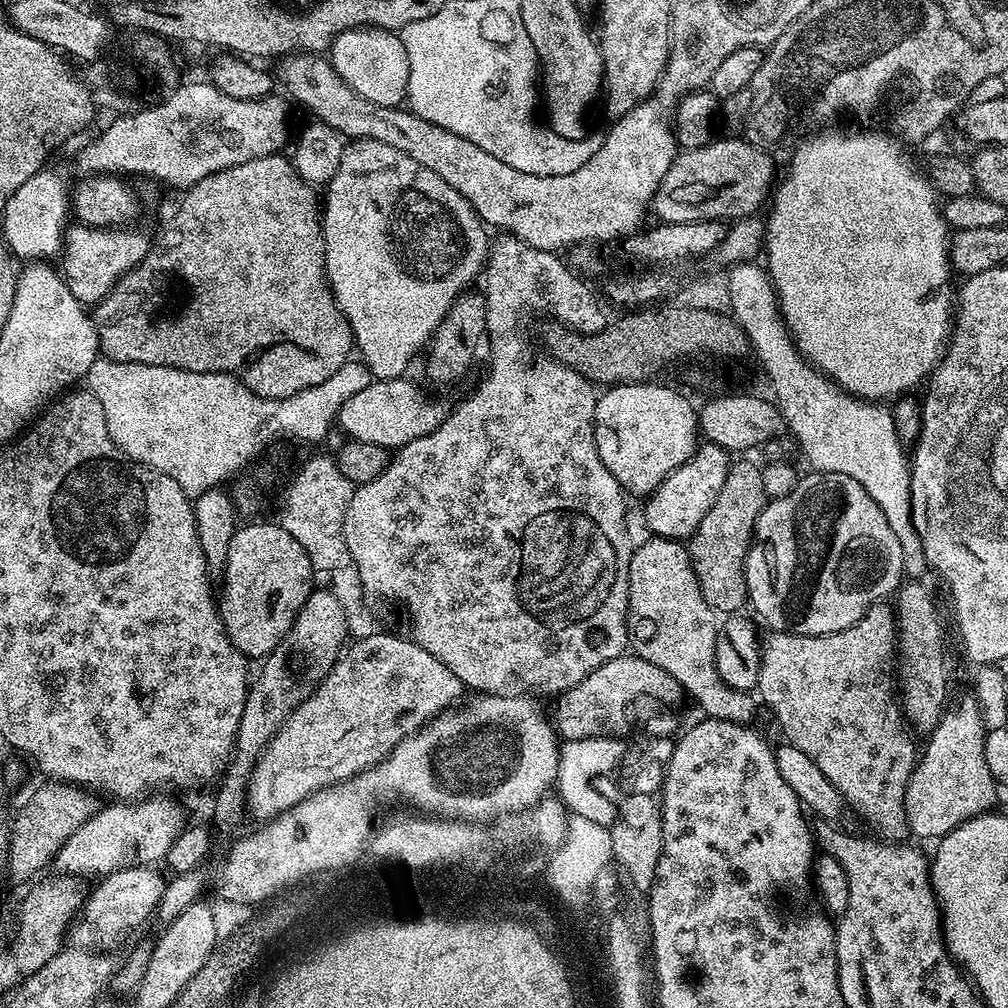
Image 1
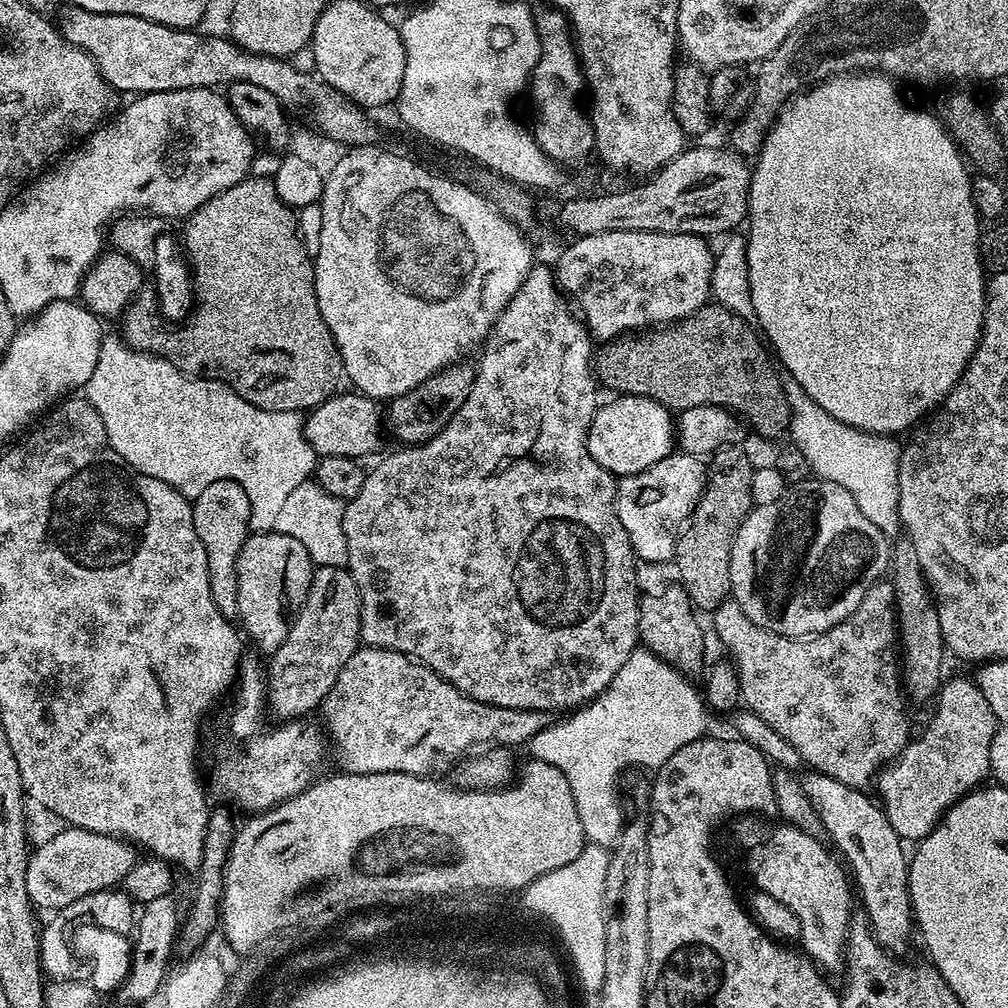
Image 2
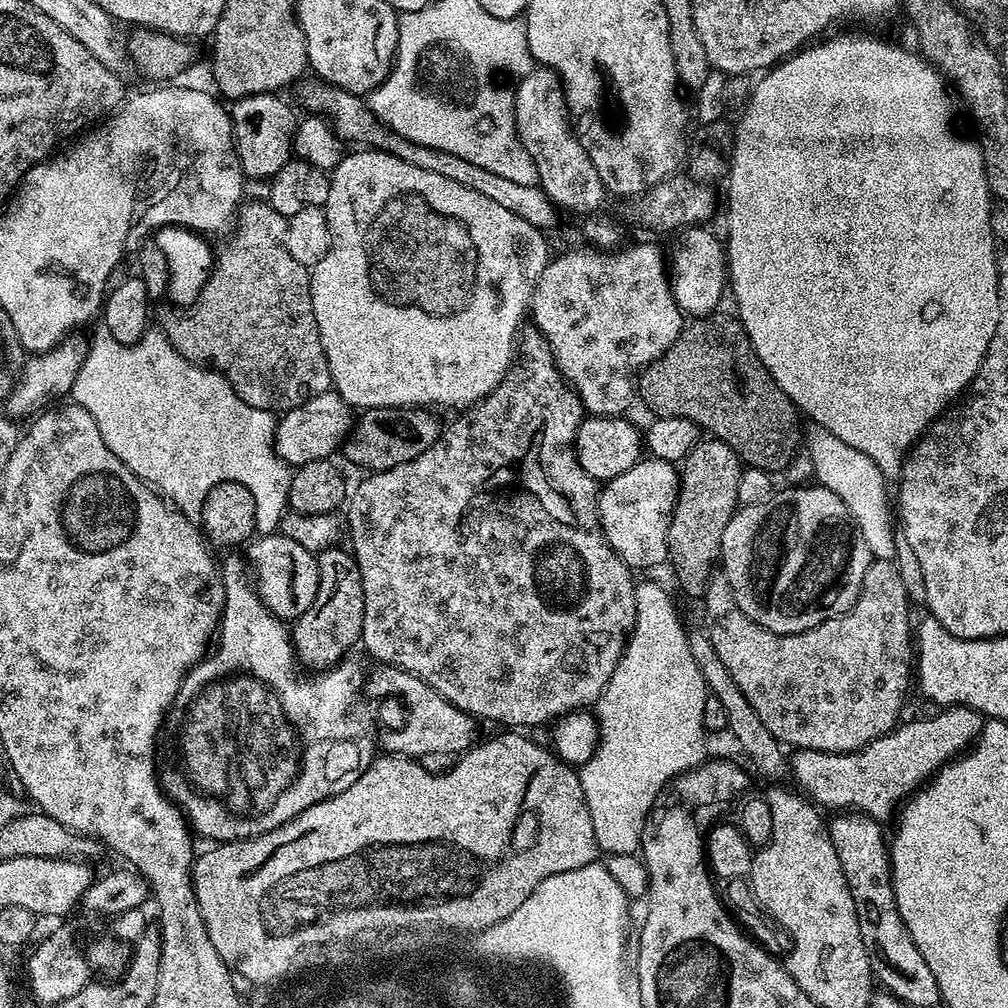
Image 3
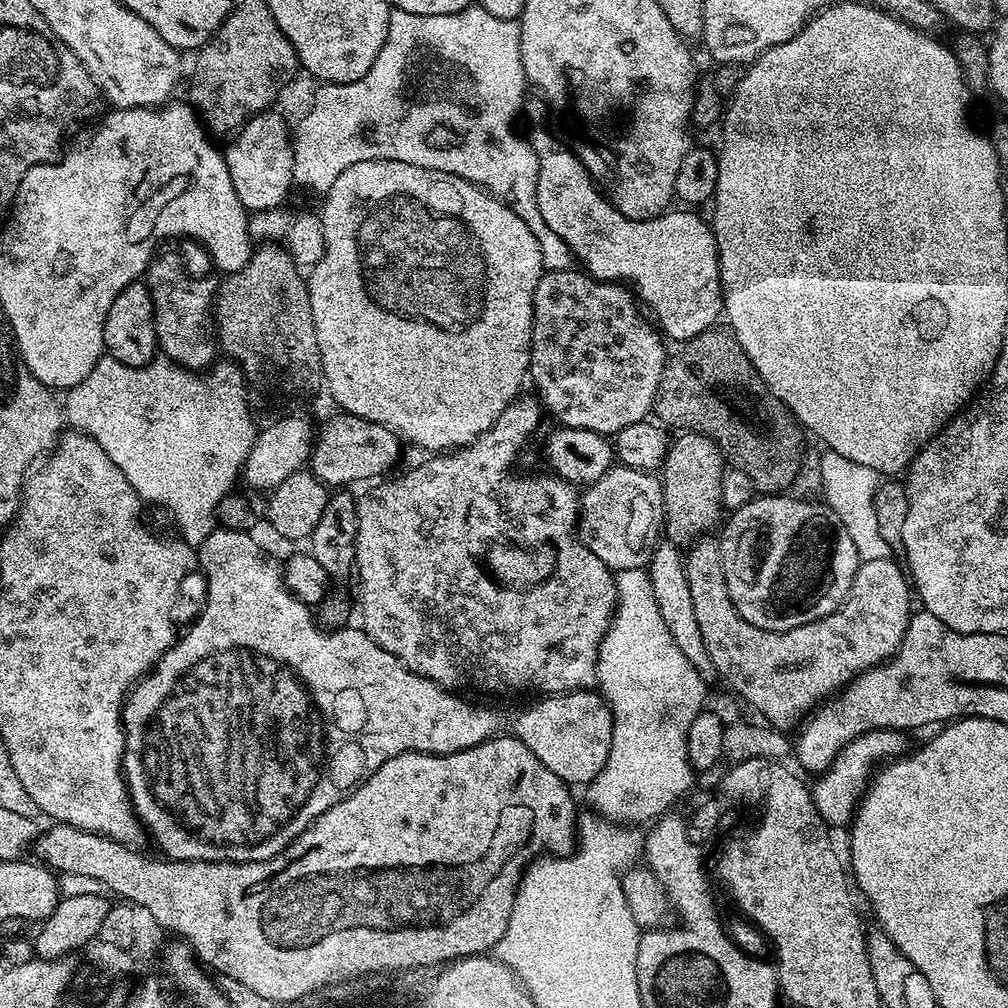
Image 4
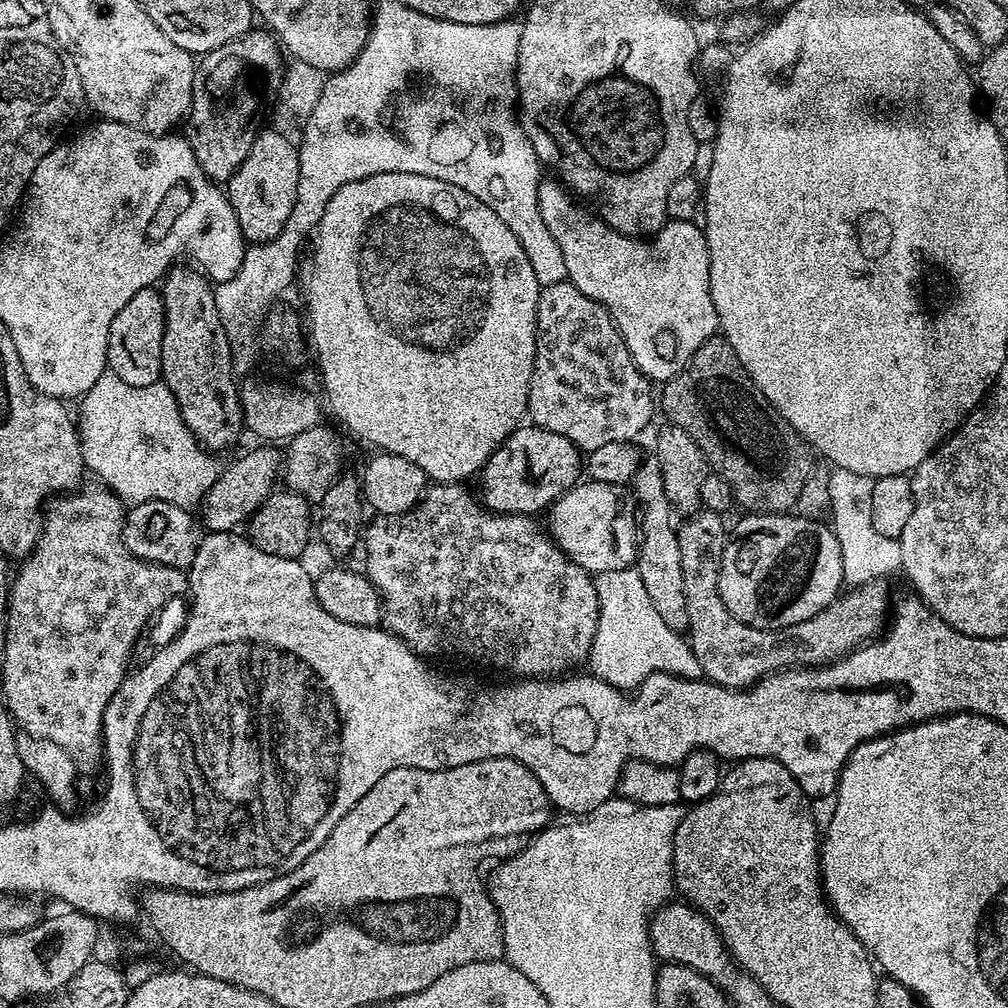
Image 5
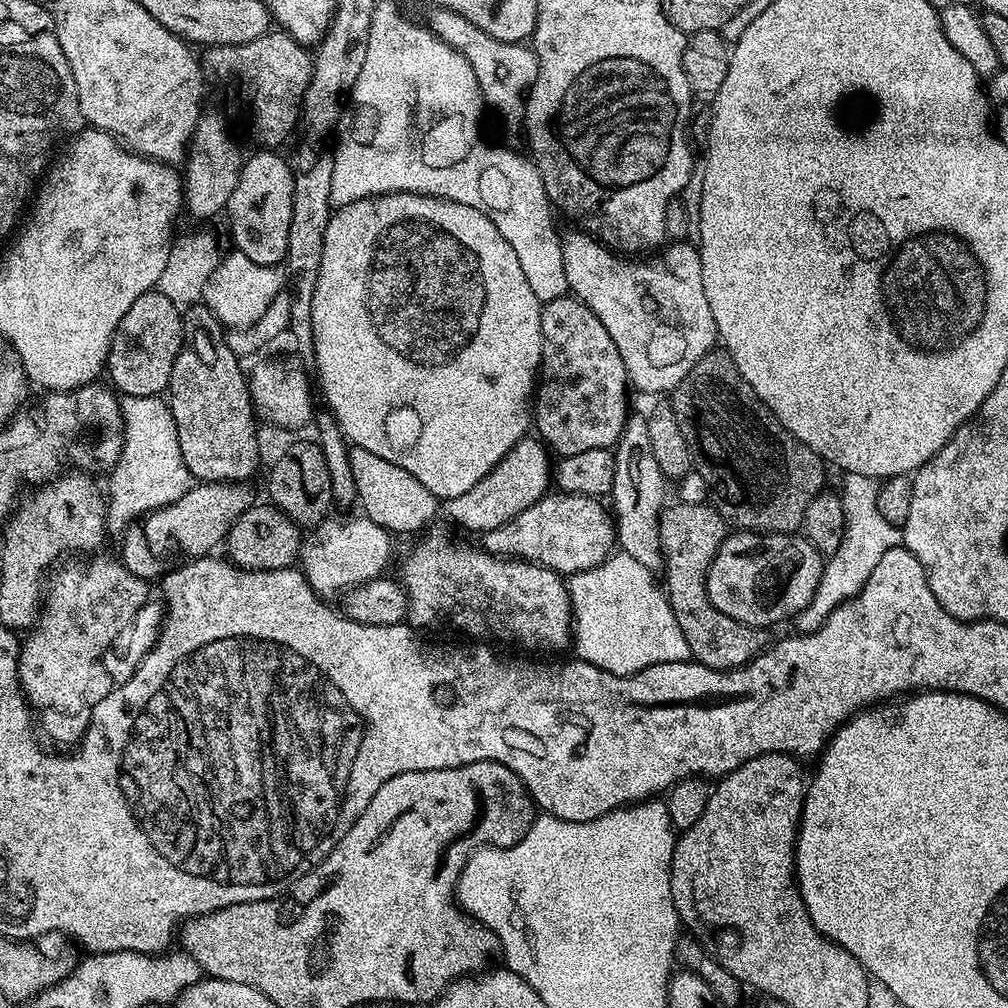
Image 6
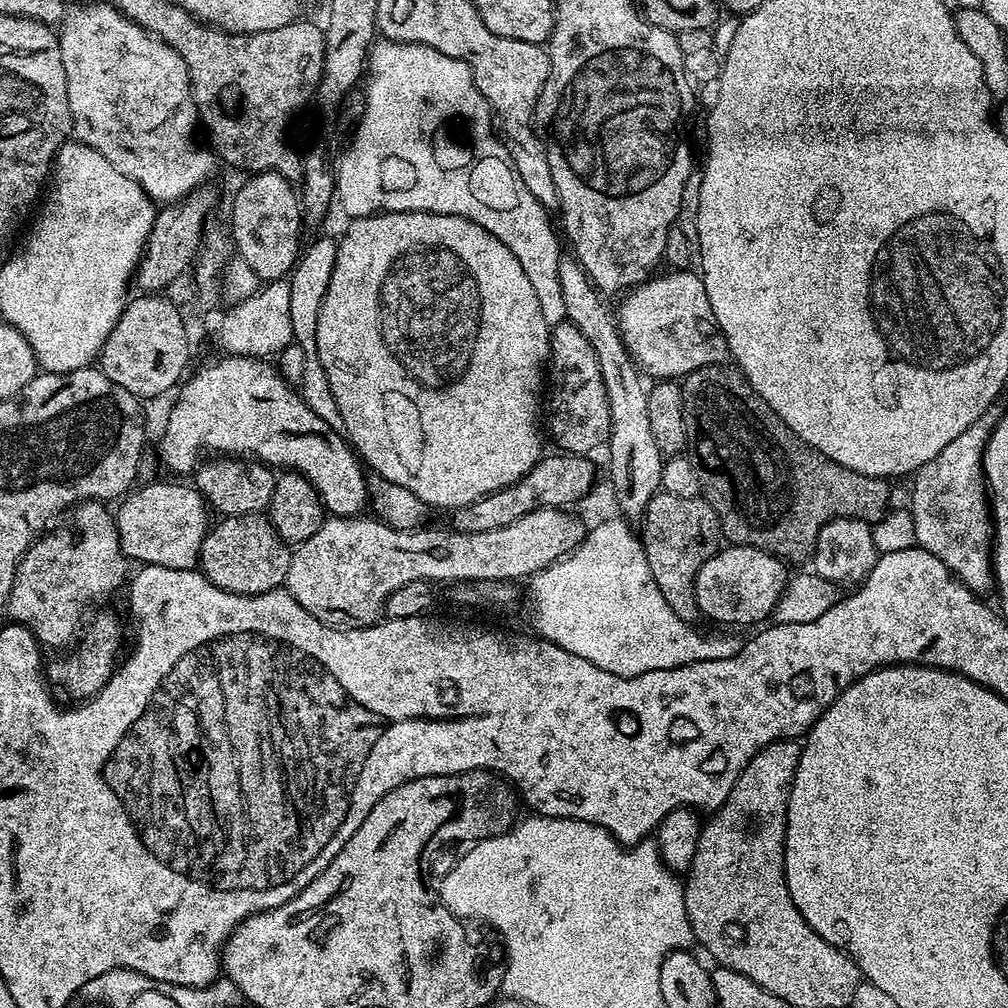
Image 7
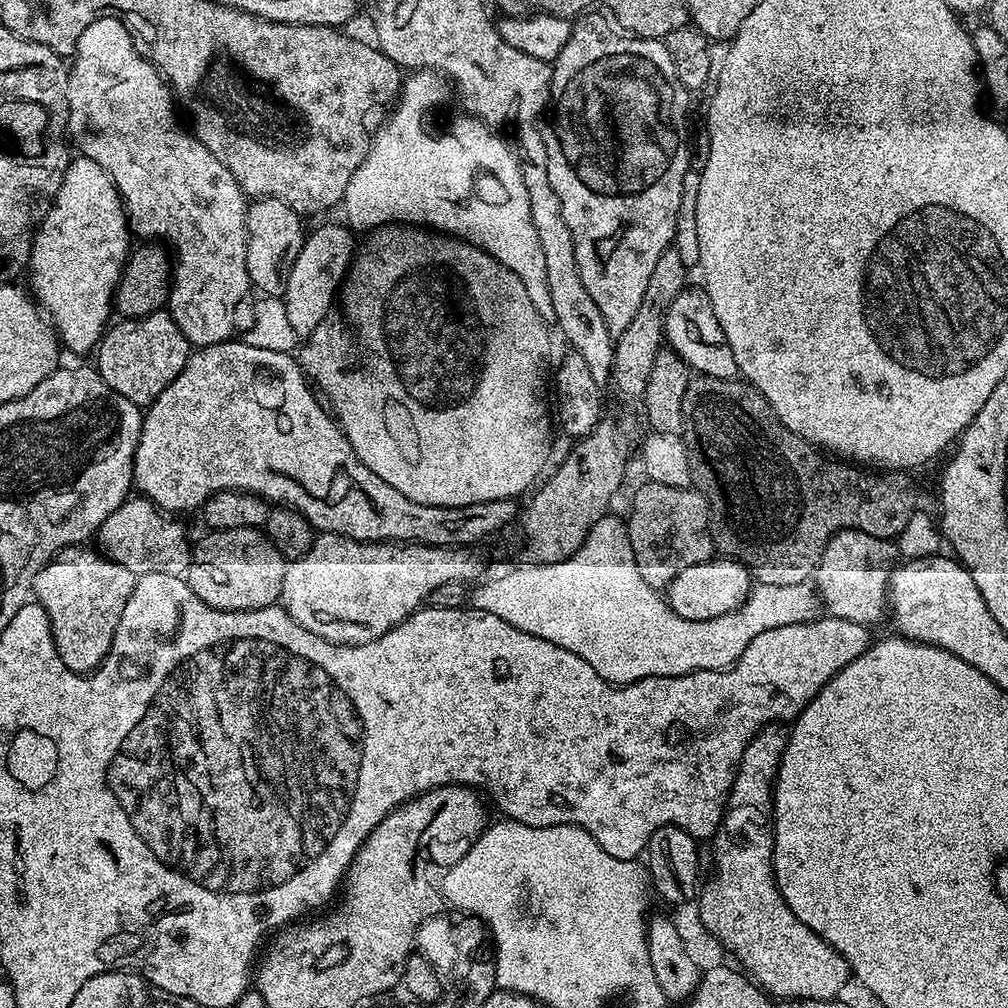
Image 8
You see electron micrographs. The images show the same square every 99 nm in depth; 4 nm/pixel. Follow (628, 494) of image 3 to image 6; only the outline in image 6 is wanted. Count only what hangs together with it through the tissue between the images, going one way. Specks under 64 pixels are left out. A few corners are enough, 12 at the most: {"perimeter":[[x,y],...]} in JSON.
{"perimeter":[[546,494],[483,533],[493,556],[585,572],[617,547],[595,496]]}

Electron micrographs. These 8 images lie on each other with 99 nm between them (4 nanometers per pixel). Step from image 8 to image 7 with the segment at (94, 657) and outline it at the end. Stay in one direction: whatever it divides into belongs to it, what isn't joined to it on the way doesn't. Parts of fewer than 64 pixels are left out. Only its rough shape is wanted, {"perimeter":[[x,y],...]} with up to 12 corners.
{"perimeter":[[99,500],[35,540],[7,619],[45,649],[75,645],[84,603],[129,579]]}

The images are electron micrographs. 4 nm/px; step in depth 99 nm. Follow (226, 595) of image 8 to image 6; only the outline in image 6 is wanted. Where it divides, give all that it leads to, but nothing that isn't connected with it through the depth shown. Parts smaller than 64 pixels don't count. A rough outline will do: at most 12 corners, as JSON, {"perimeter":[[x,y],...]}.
{"perimeter":[[275,504],[234,522],[227,559],[253,572],[291,568],[302,529]]}

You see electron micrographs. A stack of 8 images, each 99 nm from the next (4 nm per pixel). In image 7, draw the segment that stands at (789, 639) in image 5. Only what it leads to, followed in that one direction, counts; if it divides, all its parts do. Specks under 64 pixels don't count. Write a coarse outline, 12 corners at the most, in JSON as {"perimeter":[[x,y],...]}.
{"perimeter":[[659,491],[638,535],[680,620],[701,619],[698,570],[722,547],[700,496]]}

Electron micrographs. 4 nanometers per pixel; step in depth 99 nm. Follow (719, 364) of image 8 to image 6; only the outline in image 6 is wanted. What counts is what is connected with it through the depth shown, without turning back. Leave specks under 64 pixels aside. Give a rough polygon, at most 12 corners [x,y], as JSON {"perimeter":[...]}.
{"perimeter":[[565,231],[571,295],[633,389],[671,393],[718,344],[697,245],[637,264]]}

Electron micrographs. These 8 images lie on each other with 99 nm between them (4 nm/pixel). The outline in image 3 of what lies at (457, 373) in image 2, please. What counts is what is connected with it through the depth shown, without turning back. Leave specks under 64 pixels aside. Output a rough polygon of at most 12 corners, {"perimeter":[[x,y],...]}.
{"perimeter":[[365,408],[342,453],[369,473],[426,454],[435,411]]}

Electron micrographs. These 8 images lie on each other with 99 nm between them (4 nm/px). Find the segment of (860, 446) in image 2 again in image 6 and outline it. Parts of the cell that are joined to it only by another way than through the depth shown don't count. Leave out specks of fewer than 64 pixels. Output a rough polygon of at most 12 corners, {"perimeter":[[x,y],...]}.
{"perimeter":[[847,473],[844,537],[794,617],[816,632],[866,586],[902,532],[878,508],[875,476]]}

